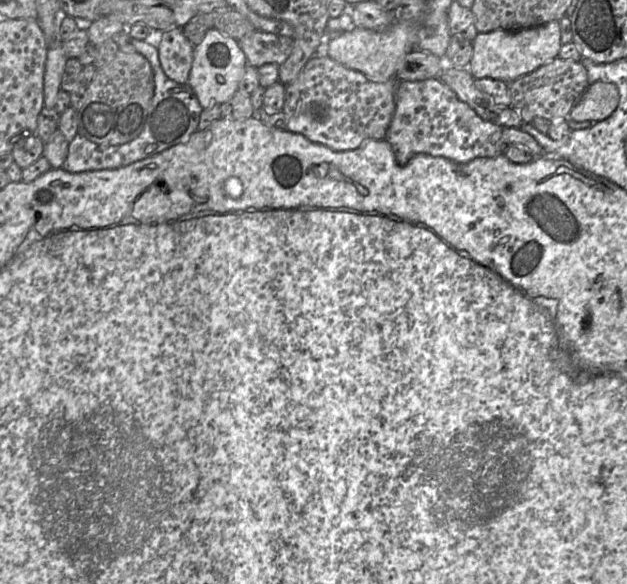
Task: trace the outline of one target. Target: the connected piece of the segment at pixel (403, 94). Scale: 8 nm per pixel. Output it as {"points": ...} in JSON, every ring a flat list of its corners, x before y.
{"points":[[438,78,421,81,398,81,396,108,386,132,386,140,400,165,417,155,467,163,477,158,503,155,506,145,503,127,482,119,467,103]]}

